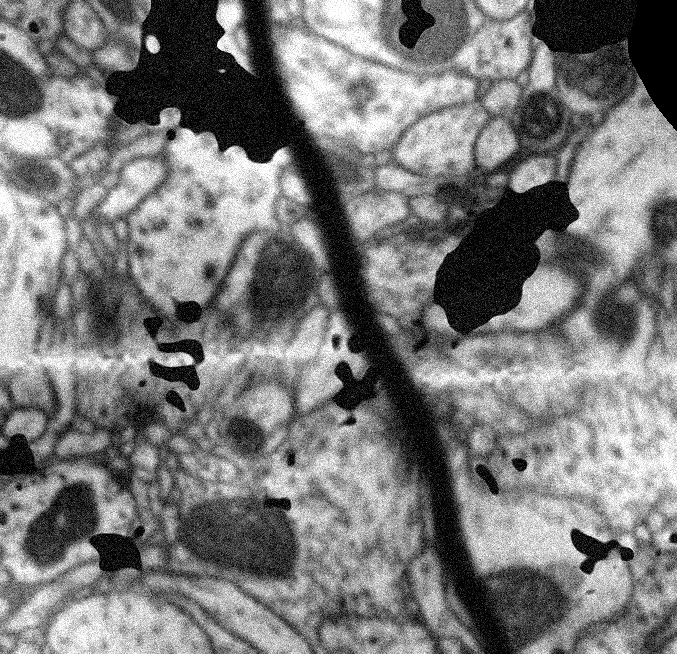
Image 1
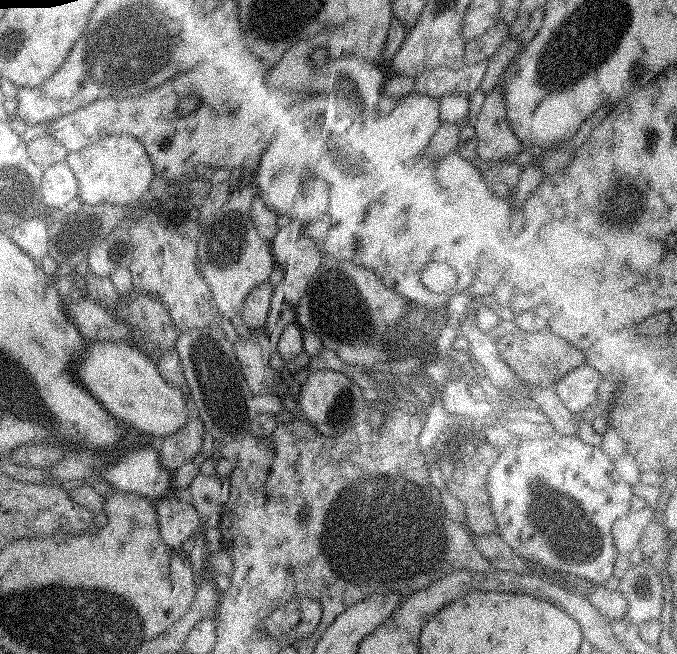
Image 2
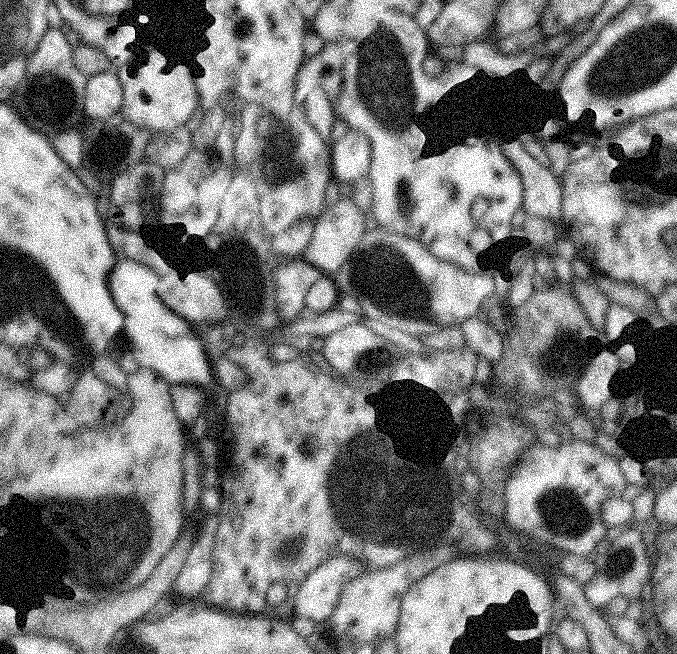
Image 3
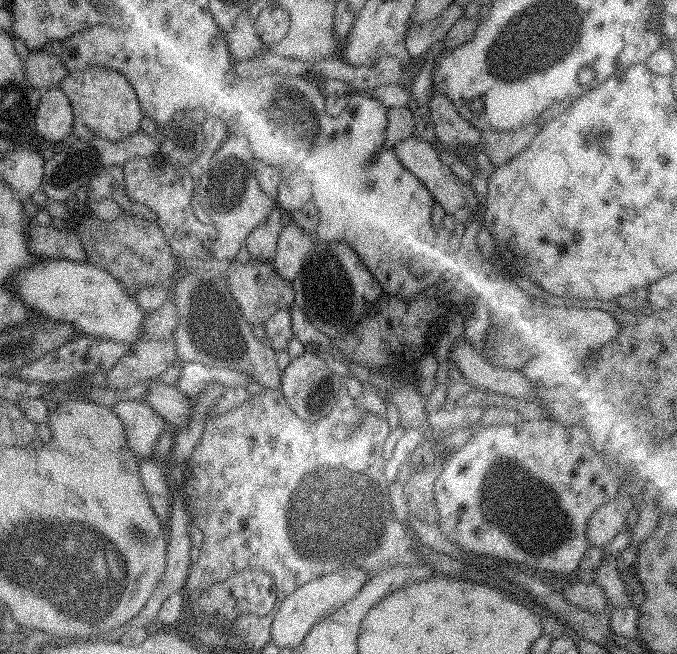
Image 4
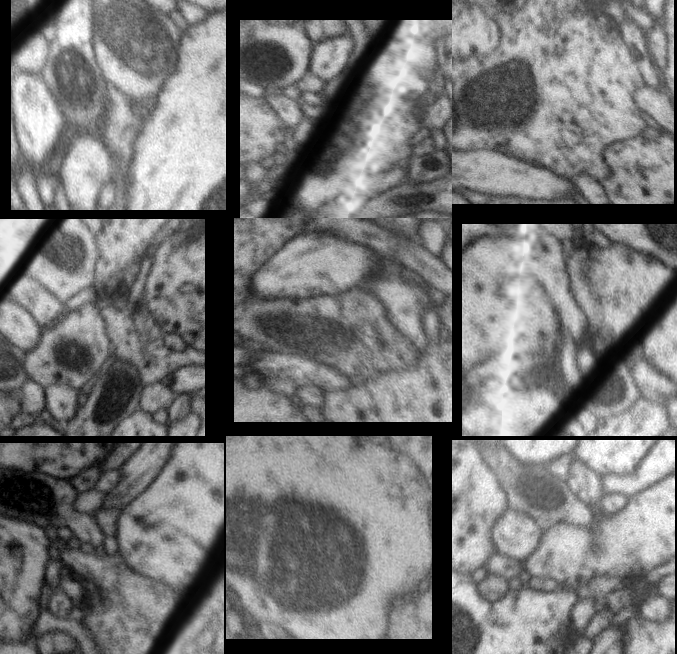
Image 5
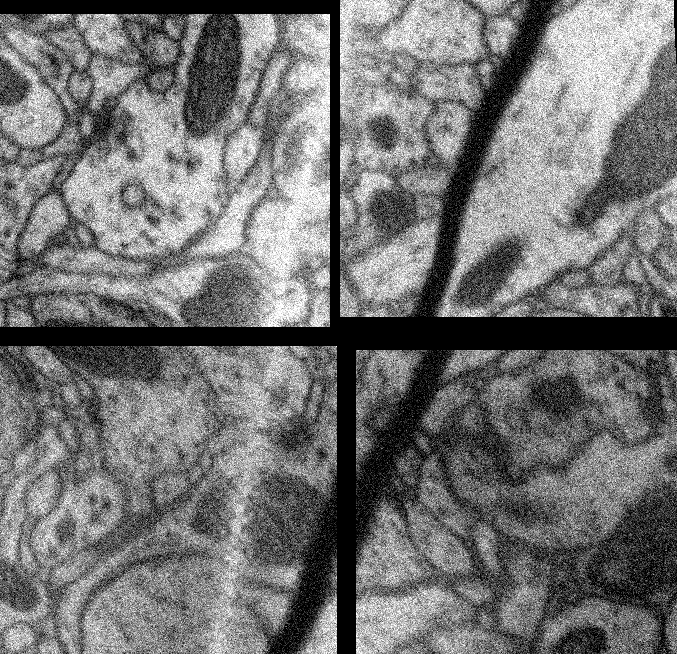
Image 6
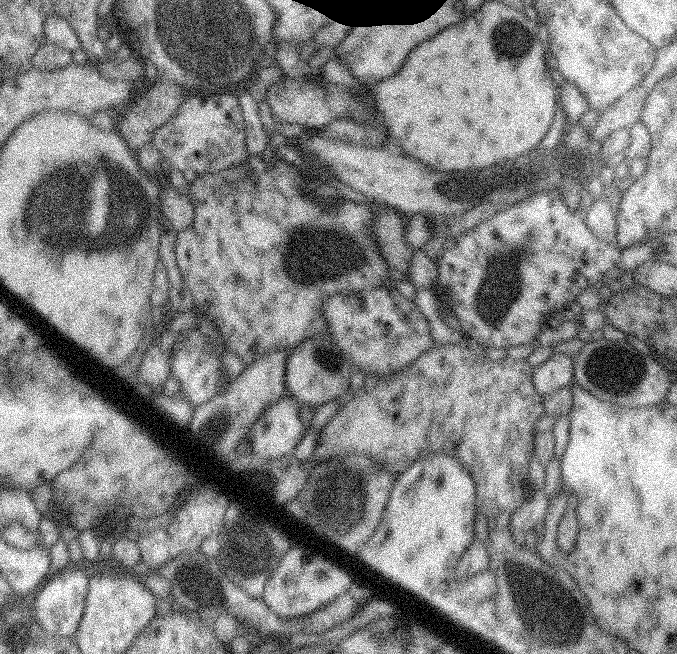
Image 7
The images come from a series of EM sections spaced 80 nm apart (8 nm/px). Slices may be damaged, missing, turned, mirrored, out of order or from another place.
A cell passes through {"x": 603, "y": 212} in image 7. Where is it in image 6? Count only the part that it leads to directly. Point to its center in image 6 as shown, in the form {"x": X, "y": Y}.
{"x": 42, "y": 496}

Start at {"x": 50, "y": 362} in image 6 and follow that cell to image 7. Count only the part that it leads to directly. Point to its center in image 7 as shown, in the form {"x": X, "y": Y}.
{"x": 559, "y": 369}

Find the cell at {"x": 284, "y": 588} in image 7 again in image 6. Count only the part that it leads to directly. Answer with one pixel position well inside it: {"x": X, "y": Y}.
{"x": 173, "y": 145}

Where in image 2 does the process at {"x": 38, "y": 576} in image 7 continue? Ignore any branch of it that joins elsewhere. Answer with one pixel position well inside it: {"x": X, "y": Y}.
{"x": 32, "y": 236}

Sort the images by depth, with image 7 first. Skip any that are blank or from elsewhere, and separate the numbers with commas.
7, 5, 1, 4, 2, 3, 6

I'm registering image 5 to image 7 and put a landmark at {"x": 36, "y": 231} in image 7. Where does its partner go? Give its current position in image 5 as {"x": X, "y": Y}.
{"x": 347, "y": 543}

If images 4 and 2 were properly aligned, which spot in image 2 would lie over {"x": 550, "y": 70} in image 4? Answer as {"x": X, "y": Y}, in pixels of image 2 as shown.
{"x": 601, "y": 69}

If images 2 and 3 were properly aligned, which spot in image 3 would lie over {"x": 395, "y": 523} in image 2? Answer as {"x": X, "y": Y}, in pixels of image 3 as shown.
{"x": 402, "y": 481}

